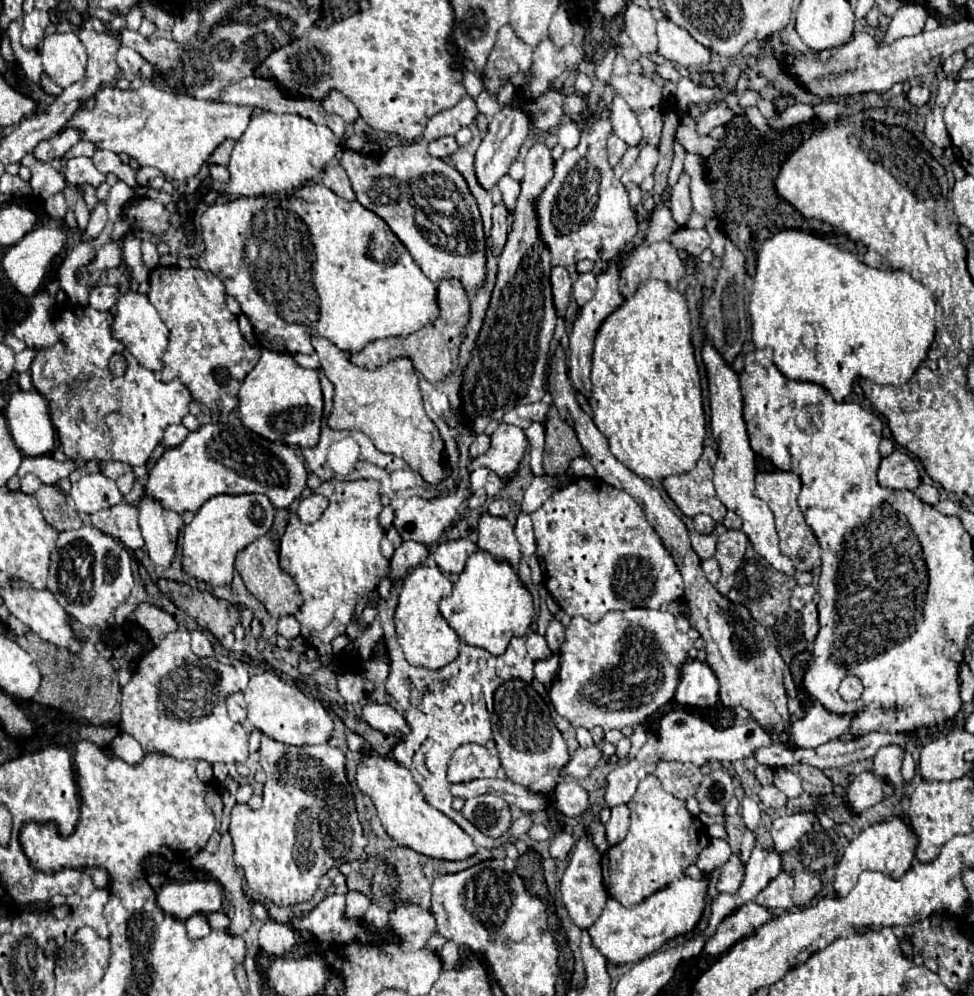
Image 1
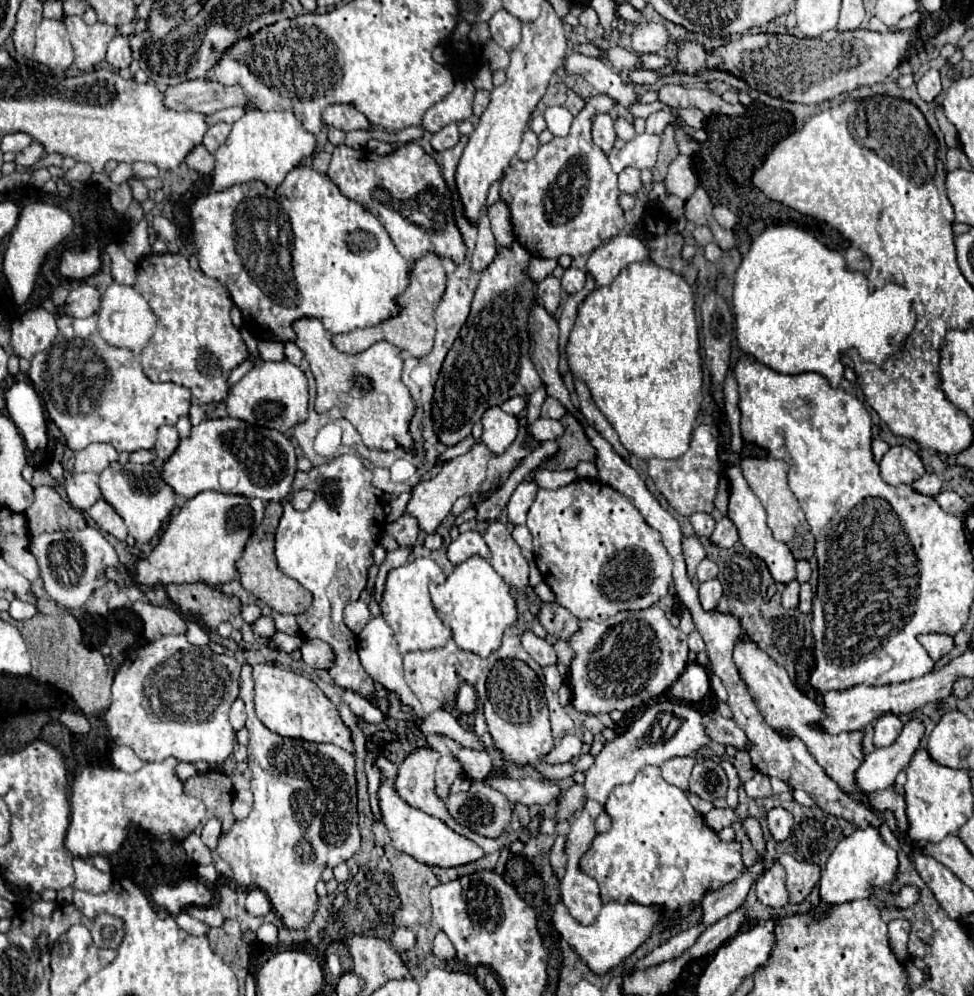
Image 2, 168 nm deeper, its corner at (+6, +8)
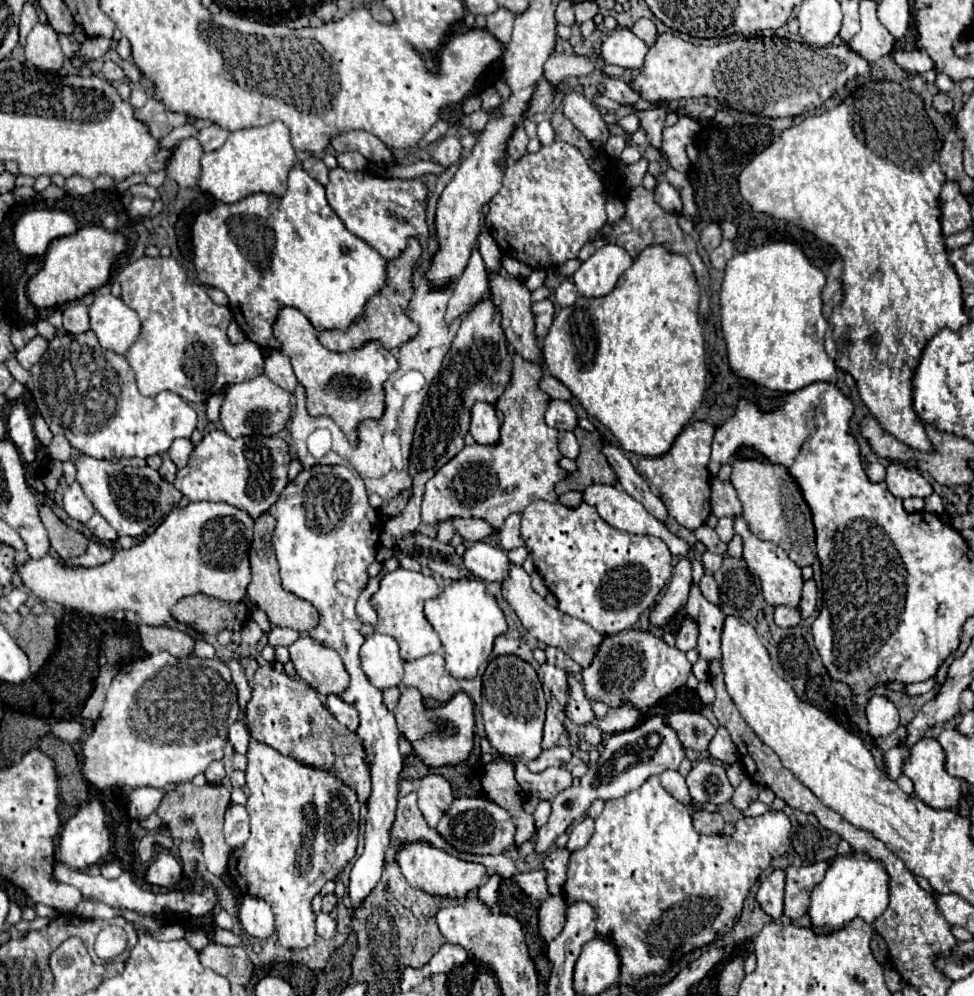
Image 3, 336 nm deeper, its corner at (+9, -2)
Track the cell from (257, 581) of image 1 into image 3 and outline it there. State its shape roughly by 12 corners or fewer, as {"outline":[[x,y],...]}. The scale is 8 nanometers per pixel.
{"outline":[[256,518],[248,600],[272,626],[308,632],[320,614],[282,588],[276,520]]}

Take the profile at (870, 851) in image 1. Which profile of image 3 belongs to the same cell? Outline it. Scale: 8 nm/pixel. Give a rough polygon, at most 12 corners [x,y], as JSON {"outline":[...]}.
{"outline":[[866,854],[838,856],[810,896],[814,934],[888,908],[888,874]]}

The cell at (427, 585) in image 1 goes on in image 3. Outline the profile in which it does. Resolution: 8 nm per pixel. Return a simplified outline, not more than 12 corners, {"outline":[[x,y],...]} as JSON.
{"outline":[[386,572],[370,604],[380,634],[416,660],[442,650],[424,618],[426,598],[440,596],[432,576]]}

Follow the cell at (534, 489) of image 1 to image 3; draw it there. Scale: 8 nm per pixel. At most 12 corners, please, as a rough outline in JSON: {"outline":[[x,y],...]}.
{"outline":[[520,514],[506,518],[500,530],[504,550],[524,546]]}

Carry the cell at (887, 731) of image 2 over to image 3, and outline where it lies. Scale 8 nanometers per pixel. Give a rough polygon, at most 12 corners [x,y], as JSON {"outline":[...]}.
{"outline":[[870,696],[864,710],[872,736],[898,728],[898,708]]}

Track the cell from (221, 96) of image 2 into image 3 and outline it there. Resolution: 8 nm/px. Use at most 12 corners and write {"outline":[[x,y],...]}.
{"outline":[[156,98],[134,110],[156,140],[192,120]]}

